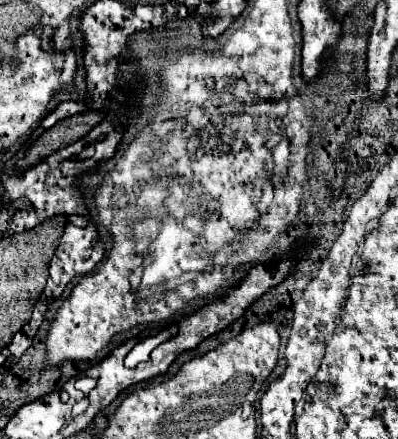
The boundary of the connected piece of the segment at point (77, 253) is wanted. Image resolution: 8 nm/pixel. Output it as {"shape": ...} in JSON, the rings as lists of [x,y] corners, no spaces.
{"shape":[[[65,227],[49,267],[49,281],[57,281],[61,291],[77,273],[89,273],[103,257],[103,243],[95,227]]]}

